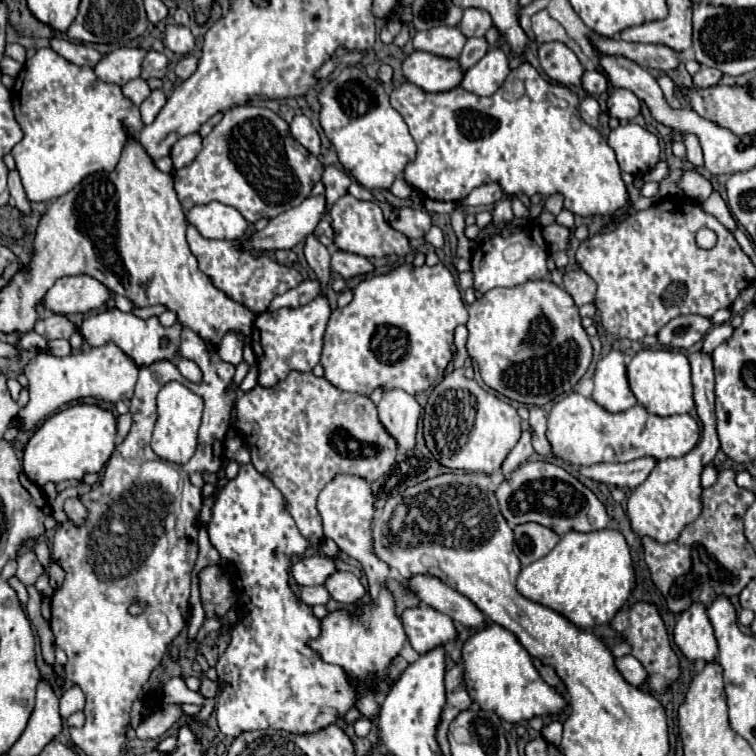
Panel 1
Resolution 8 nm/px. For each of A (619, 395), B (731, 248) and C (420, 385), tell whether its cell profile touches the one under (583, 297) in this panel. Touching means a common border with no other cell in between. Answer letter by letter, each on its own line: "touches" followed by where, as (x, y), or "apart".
A: apart
B: touches (591, 278)
C: apart

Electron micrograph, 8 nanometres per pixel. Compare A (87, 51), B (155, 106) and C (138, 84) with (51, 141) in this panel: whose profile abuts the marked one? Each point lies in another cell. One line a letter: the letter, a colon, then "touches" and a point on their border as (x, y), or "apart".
A: touches (68, 59)
B: touches (140, 115)
C: touches (128, 98)

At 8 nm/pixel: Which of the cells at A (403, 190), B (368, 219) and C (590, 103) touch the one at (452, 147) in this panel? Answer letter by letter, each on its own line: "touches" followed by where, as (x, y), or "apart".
A: touches (407, 181)
B: apart
C: touches (583, 119)

